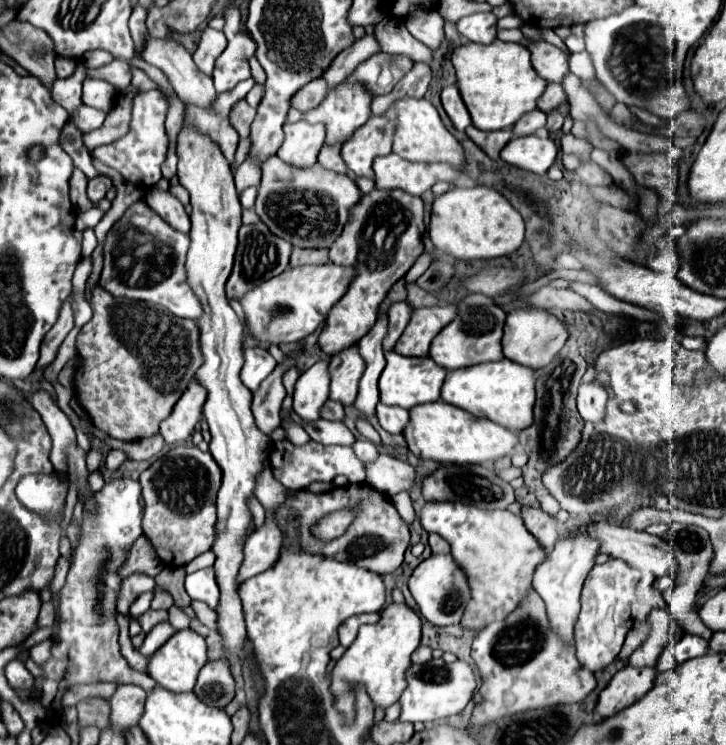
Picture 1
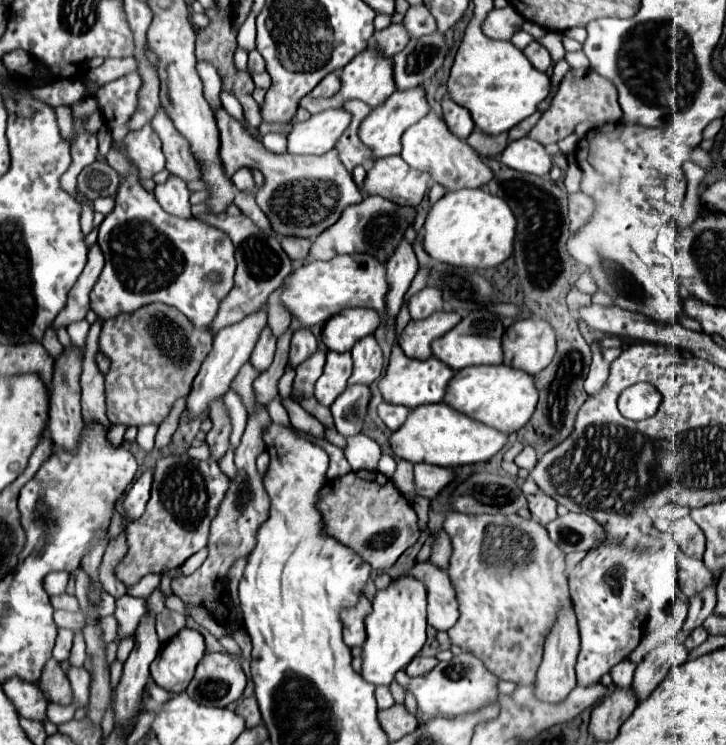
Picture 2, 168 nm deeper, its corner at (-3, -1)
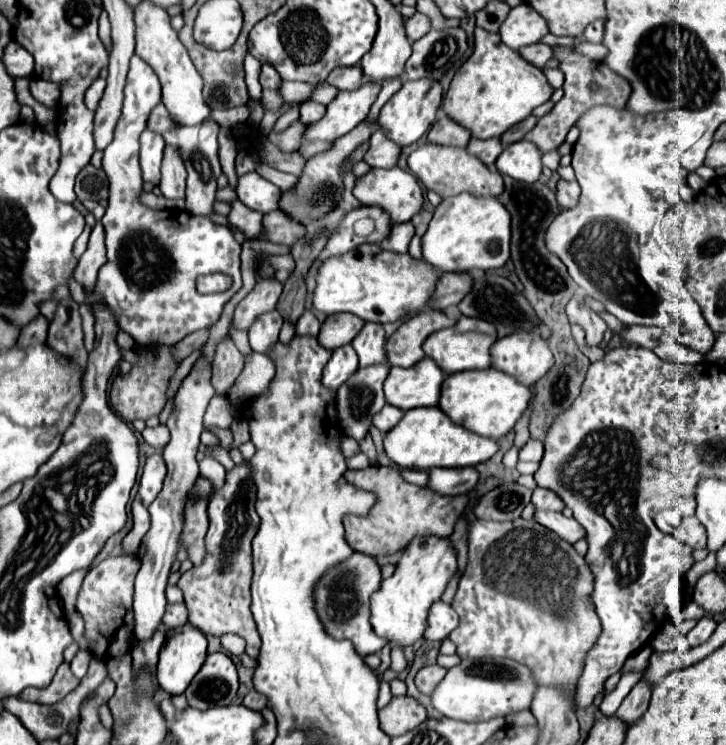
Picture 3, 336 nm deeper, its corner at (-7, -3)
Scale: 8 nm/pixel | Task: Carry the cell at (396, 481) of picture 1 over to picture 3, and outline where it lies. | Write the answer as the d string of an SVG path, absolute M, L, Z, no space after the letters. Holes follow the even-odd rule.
M428 469L428 489L440 495L462 495L476 485L476 469Z

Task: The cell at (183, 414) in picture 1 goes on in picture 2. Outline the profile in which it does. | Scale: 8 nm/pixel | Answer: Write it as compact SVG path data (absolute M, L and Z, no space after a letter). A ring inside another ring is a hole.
M262 307L256 313L250 313L248 317L244 317L244 321L238 321L236 325L228 325L214 335L212 351L204 359L204 363L200 367L200 373L196 375L192 391L188 395L188 405L186 407L192 415L206 415L208 413L208 403L216 397L222 397L230 389L230 381L236 377L240 367L250 359L250 353L252 353L252 349L254 349L254 345L260 337L260 331L264 327L266 327L266 309Z

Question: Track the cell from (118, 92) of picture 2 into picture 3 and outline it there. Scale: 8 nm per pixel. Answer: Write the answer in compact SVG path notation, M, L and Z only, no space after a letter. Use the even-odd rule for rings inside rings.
M132 57L130 61L130 71L124 87L124 107L120 121L114 131L114 141L104 149L102 157L102 167L108 171L108 181L110 181L110 197L108 197L108 207L106 215L102 217L104 233L106 233L106 247L108 247L108 261L102 265L98 273L98 281L94 287L94 299L104 307L110 309L112 317L116 319L118 327L126 333L130 333L136 343L140 345L154 345L154 343L178 343L186 335L214 325L220 315L224 305L234 297L234 293L242 287L242 275L240 275L240 243L236 243L232 231L228 227L212 223L208 217L198 217L188 211L180 209L150 209L140 203L142 195L142 171L140 171L140 161L138 161L138 137L146 129L146 119L150 111L158 105L160 101L160 81L152 67L144 63L140 57ZM206 273L226 273L232 277L232 287L224 293L212 293L212 295L202 295L196 291L196 277L206 275Z

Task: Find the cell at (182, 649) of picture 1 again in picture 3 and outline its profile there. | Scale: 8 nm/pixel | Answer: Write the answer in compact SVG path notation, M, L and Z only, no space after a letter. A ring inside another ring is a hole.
M192 625L170 631L160 649L156 671L158 685L168 695L180 695L186 691L206 659L206 645L206 635Z

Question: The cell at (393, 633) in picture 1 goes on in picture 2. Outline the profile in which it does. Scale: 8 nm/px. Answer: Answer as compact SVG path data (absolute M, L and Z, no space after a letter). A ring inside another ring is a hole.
M410 569L406 575L392 579L390 585L382 591L376 591L376 597L372 601L372 613L364 619L366 623L366 643L362 645L362 677L374 685L390 685L394 681L396 671L404 669L412 657L422 649L426 641L426 589L420 579L414 577L414 571Z

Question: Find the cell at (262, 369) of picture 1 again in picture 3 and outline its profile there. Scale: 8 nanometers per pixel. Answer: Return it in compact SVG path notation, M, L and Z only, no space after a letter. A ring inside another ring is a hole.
M270 311L270 313L260 315L260 319L256 319L256 323L248 331L252 349L256 353L268 355L272 351L272 347L278 343L278 333L282 329L282 323L284 321L278 311Z

